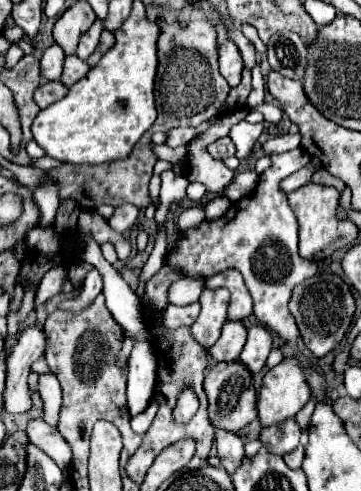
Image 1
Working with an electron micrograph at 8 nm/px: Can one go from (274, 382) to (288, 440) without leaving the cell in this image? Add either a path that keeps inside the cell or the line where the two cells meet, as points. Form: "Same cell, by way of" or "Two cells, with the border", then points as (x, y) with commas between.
Two cells, with the border (262, 428), (271, 425), (283, 424), (286, 420), (290, 420), (290, 418), (295, 418)

